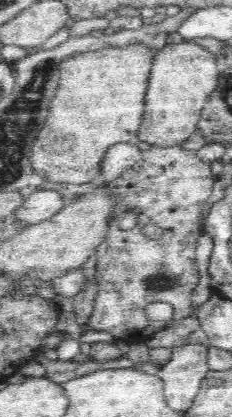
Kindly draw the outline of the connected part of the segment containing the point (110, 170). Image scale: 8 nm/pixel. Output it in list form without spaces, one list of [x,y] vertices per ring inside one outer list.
[[[118,143],[110,146],[104,154],[100,164],[99,181],[110,183],[132,168],[140,159],[142,153],[137,145],[132,143]]]

